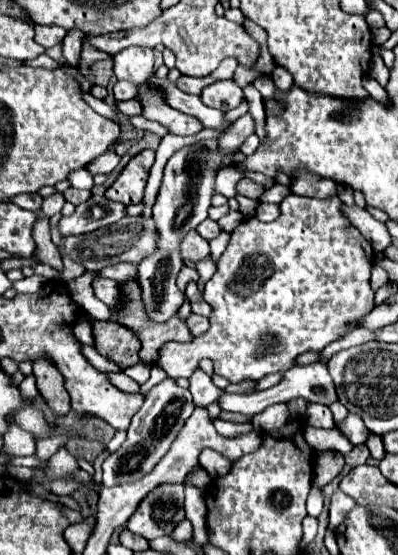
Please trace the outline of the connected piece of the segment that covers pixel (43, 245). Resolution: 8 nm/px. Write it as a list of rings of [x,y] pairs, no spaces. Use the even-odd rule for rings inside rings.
[[[39,219],[39,221],[35,223],[33,233],[35,233],[37,251],[39,251],[37,257],[43,259],[47,265],[55,267],[55,269],[61,273],[61,271],[63,271],[63,263],[59,261],[57,251],[55,251],[55,245],[53,245],[53,241],[51,241],[51,237],[49,237],[49,219]]]

